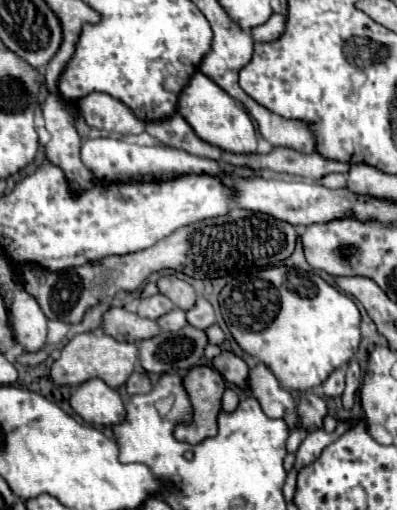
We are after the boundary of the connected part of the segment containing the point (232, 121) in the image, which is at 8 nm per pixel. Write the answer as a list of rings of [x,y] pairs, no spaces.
[[[196,71],[188,87],[180,93],[178,113],[190,123],[190,127],[196,131],[200,139],[230,153],[256,153],[256,129],[252,125],[250,115],[236,99],[232,99],[226,91],[222,91],[202,71]]]

